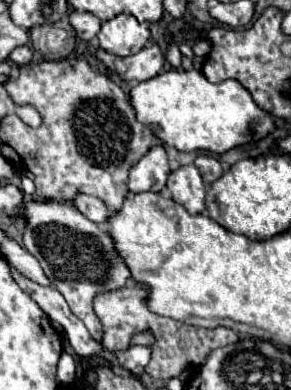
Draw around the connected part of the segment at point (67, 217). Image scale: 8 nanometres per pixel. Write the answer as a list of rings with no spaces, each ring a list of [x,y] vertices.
[[[26,202],[24,204],[26,228],[24,246],[38,258],[52,286],[66,298],[70,310],[86,324],[92,338],[102,338],[102,324],[94,314],[92,302],[98,294],[120,290],[132,278],[126,262],[118,254],[114,240],[106,226],[96,224],[82,216],[74,204],[66,202]]]

